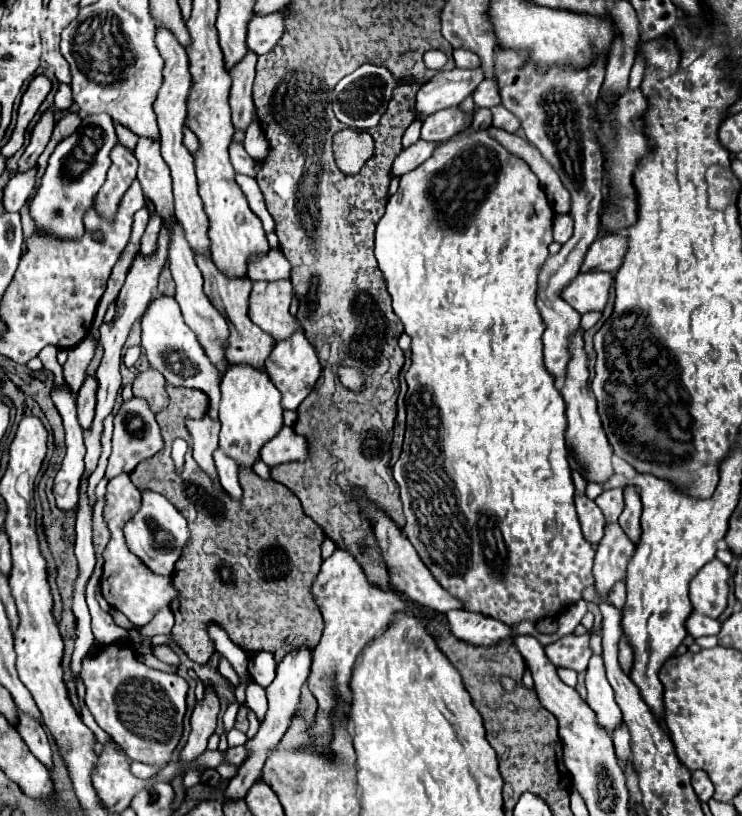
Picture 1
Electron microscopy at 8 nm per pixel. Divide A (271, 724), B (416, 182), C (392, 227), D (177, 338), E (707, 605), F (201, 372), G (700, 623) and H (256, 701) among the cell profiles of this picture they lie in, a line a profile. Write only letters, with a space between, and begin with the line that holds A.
A
B C
D F
E
G
H

